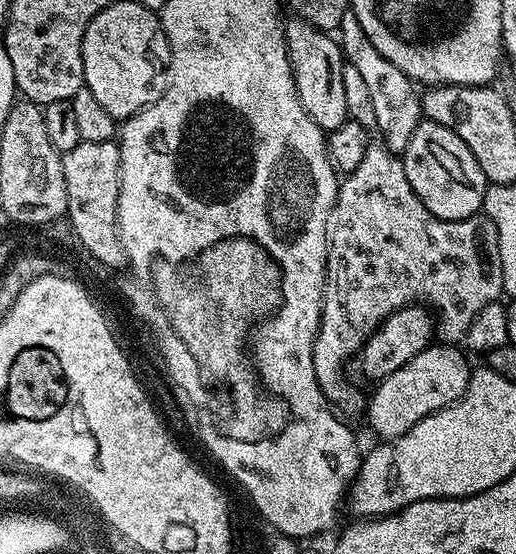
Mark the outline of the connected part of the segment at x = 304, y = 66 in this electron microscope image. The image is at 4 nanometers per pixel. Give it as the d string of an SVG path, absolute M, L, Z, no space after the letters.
M293 18L293 21L285 24L285 45L289 47L289 65L295 78L299 102L303 102L309 117L326 133L343 126L343 122L349 119L347 97L343 91L343 70L347 61L340 43L329 36L332 35L326 29L316 28L300 18Z

